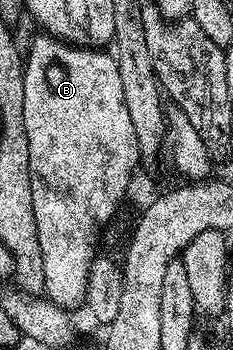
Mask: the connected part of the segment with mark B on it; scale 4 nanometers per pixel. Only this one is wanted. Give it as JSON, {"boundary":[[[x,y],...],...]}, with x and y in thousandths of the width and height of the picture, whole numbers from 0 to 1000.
{"boundary":[[[167,97],[167,106],[133,126],[133,140],[112,140],[107,180],[99,186],[99,346],[107,349],[107,383],[116,386],[116,403],[124,406],[124,486],[133,489],[133,551],[142,554],[142,611],[159,623],[159,663],[167,669],[167,689],[176,691],[176,726],[193,737],[193,817],[185,834],[197,854],[219,857],[253,880],[283,880],[292,886],[318,886],[335,869],[352,871],[373,851],[373,797],[391,780],[391,760],[412,740],[416,723],[408,723],[408,706],[425,697],[425,660],[472,634],[494,617],[494,603],[511,594],[511,580],[532,580],[545,534],[554,520],[584,511],[588,491],[579,477],[605,469],[605,449],[597,443],[597,420],[588,417],[588,371],[571,371],[571,337],[554,337],[554,303],[536,303],[536,257],[519,257],[519,200],[502,189],[489,157],[472,146],[429,143],[416,137],[348,137],[335,126],[296,126],[279,114],[245,114],[232,103],[206,103],[197,97]]]}

